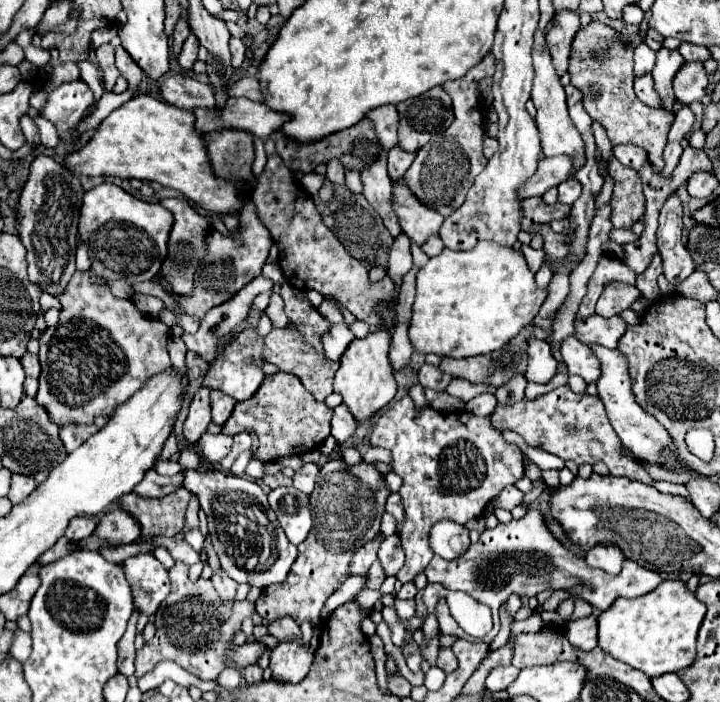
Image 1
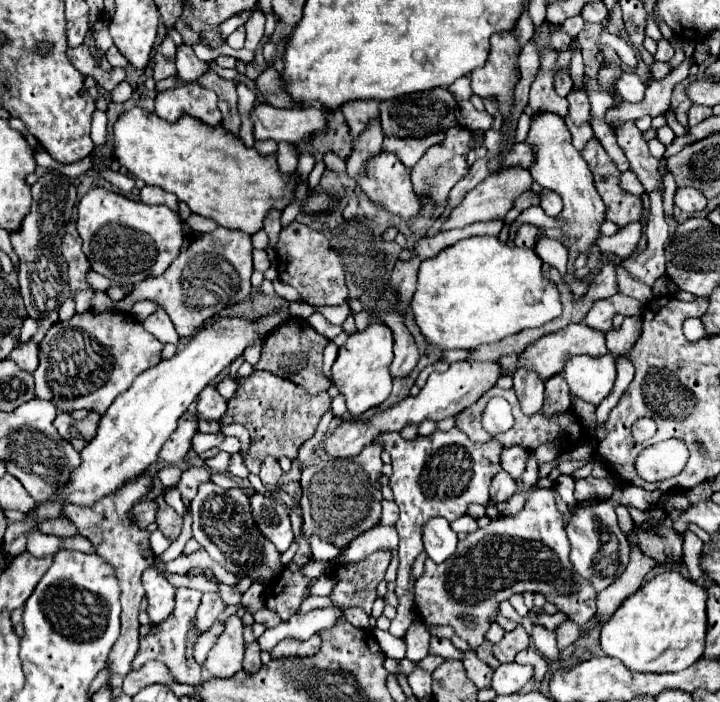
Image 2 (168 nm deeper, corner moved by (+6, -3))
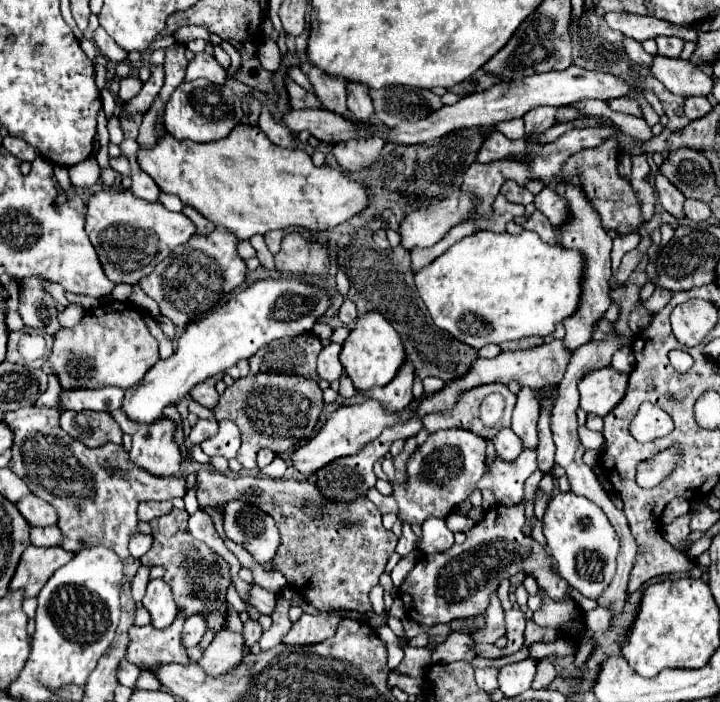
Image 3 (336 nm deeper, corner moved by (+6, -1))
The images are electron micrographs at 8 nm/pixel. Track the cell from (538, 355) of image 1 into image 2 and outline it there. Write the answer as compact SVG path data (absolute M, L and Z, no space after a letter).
M520 368L518 372L514 372L512 378L514 378L514 390L522 412L526 416L540 412L544 402L544 382L536 376L536 372Z

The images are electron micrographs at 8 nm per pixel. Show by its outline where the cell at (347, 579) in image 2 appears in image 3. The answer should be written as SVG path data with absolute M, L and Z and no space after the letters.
M220 472L196 474L196 496L200 506L216 506L216 502L242 500L252 502L276 520L282 536L280 550L274 558L292 586L322 612L350 608L370 612L370 590L378 584L388 558L394 554L398 538L394 532L384 530L380 510L368 500L360 498L352 504L334 504L320 498L320 492L310 482L298 480L270 480L254 476L228 478Z

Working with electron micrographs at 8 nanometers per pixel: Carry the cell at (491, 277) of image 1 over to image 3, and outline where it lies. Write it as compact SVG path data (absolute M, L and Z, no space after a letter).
M478 230L450 246L442 256L428 264L426 270L416 272L414 282L422 302L440 330L450 332L456 340L472 348L482 348L490 342L500 344L504 340L518 340L522 336L552 334L554 326L568 318L578 306L582 268L584 258L580 252L564 250L558 244L550 246L542 242L536 232L524 230L522 234L512 236L508 232L496 234Z

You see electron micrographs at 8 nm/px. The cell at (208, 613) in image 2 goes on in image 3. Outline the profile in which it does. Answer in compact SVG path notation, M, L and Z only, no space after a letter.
M192 614L186 618L184 622L184 630L182 630L182 642L186 648L192 648L192 646L198 646L204 632L206 632L206 614Z

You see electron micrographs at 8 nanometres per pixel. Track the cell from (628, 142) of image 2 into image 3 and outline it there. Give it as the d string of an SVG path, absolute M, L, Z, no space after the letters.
M660 172L654 174L654 188L658 192L658 200L664 206L664 210L668 210L676 218L684 218L684 212L682 212L684 194L668 178L664 178L664 174Z

